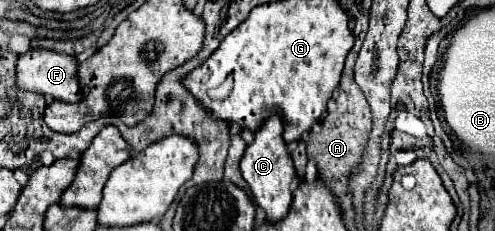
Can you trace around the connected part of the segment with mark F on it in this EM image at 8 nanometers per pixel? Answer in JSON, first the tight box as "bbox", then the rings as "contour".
{"bbox":[17,48,86,103],"contour":[[[33,48],[19,56],[17,60],[17,86],[31,92],[41,92],[45,96],[51,96],[55,100],[63,100],[67,103],[77,103],[86,94],[81,90],[81,80],[77,74],[79,62],[71,54],[61,54],[45,48]]]}

